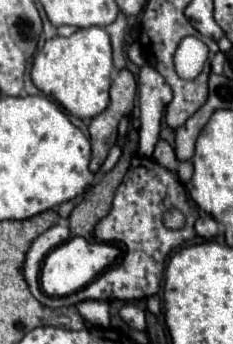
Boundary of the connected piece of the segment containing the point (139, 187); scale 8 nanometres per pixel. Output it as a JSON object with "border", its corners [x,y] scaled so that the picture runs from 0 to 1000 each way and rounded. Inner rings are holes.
{"border":[[[575,456],[558,474],[549,503],[532,509],[498,567],[489,567],[489,596],[472,608],[472,619],[421,648],[421,695],[455,701],[455,706],[489,706],[532,718],[532,747],[515,765],[489,770],[489,782],[455,782],[438,794],[438,805],[421,805],[412,817],[395,817],[378,834],[283,858],[266,869],[232,869],[206,863],[163,823],[163,799],[172,799],[172,776],[189,747],[206,741],[206,730],[223,730],[232,718],[249,718],[266,701],[292,695],[292,660],[275,648],[249,648],[232,660],[215,660],[206,672],[189,672],[129,718],[129,730],[112,735],[112,765],[103,765],[103,805],[112,823],[137,846],[137,858],[197,892],[249,898],[249,892],[300,892],[326,887],[361,869],[438,869],[438,875],[592,875],[592,869],[635,869],[652,858],[682,852],[691,840],[695,794],[704,794],[704,770],[712,770],[712,747],[730,741],[730,730],[764,712],[781,712],[807,695],[833,695],[833,642],[850,637],[850,613],[841,602],[815,590],[815,573],[790,549],[790,538],[773,532],[764,509],[678,474],[661,474],[661,462],[609,462],[609,456]],[[721,608],[773,608],[798,625],[798,660],[773,672],[738,672],[712,666],[695,648],[695,625]]]}

